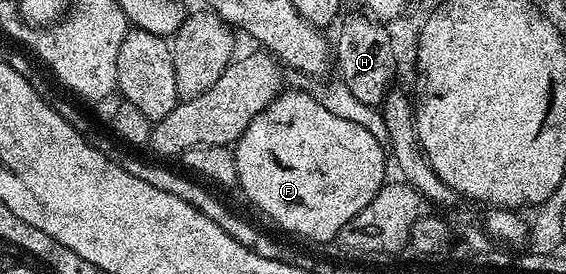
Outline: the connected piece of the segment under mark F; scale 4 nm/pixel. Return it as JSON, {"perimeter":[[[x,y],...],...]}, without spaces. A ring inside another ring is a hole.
{"perimeter":[[[284,90],[270,100],[264,108],[255,115],[253,122],[243,132],[243,137],[234,145],[233,155],[235,157],[235,179],[238,187],[243,187],[243,192],[268,216],[271,220],[276,220],[287,232],[296,232],[299,236],[304,236],[307,240],[332,240],[338,237],[339,231],[345,227],[369,202],[379,193],[383,187],[387,176],[387,164],[389,168],[389,156],[384,145],[379,144],[377,138],[363,126],[351,122],[348,119],[339,118],[330,110],[325,110],[325,106],[319,98],[310,96],[307,92],[290,92]]]}

